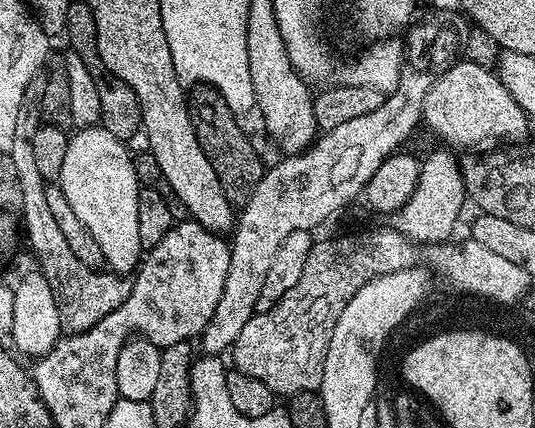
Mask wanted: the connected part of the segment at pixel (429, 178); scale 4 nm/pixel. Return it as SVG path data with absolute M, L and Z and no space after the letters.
M441 149L445 150L435 150L426 159L422 159L420 178L412 199L389 218L392 229L419 244L441 244L448 241L463 204L467 202L460 159L454 157L450 149Z

